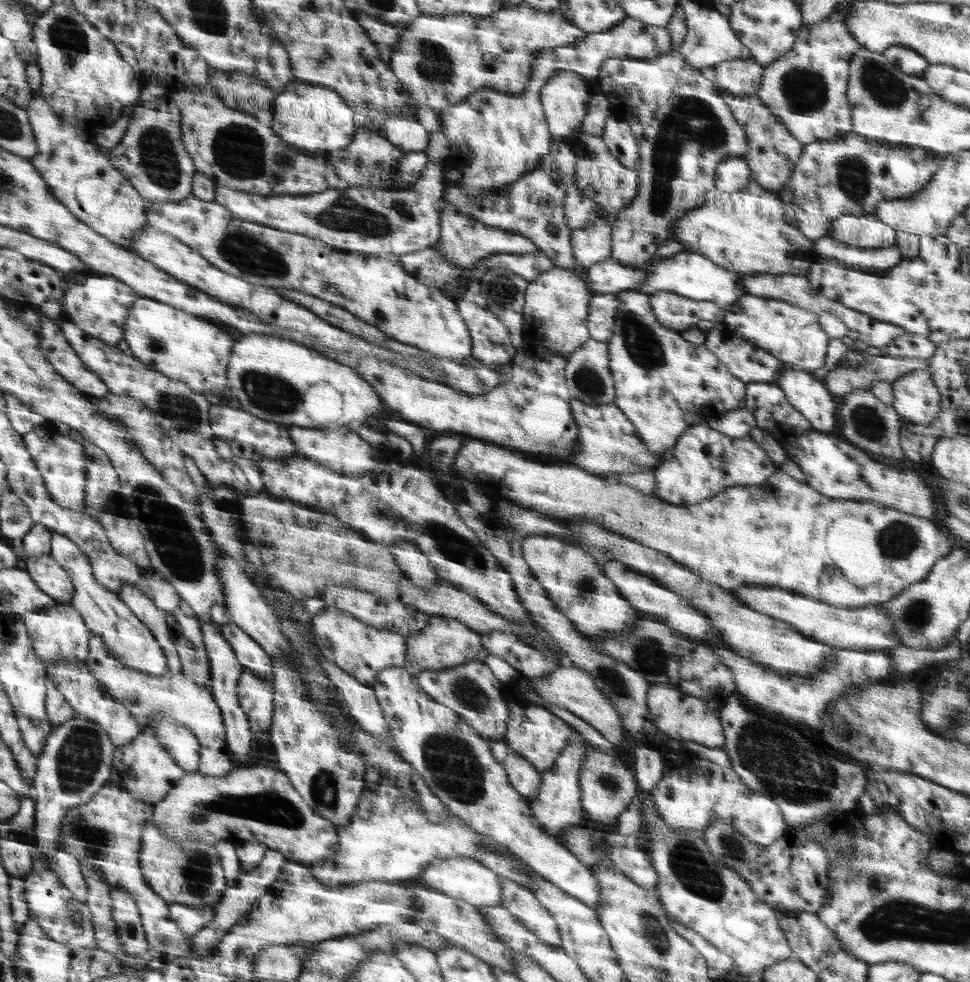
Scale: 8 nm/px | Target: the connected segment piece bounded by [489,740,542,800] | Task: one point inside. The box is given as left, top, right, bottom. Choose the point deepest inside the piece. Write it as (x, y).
(525, 777)

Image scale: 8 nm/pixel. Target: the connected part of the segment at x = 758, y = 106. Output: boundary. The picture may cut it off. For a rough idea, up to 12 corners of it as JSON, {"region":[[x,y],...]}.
{"region":[[720,90],[747,136],[752,178],[777,193],[805,144],[755,94]]}

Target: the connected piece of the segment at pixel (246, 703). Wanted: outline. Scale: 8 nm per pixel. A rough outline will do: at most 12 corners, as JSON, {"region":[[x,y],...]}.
{"region":[[252,672],[237,686],[241,709],[258,729],[273,724],[274,682]]}

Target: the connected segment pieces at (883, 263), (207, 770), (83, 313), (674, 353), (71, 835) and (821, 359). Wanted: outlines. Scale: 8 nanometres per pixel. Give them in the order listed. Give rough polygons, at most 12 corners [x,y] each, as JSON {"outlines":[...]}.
{"outlines":[[[828,236],[815,240],[820,256],[848,268],[884,272],[903,259],[896,246],[858,248]],[[91,633],[85,660],[142,726],[170,716],[201,743],[200,774],[234,768],[210,687],[134,670]],[[113,276],[66,286],[66,320],[122,345],[140,297]],[[620,291],[614,403],[650,452],[744,408],[746,382]],[[105,785],[66,813],[62,850],[129,892],[150,956],[193,942],[141,870],[153,805]],[[742,296],[724,322],[784,363],[825,366],[818,314]]]}

